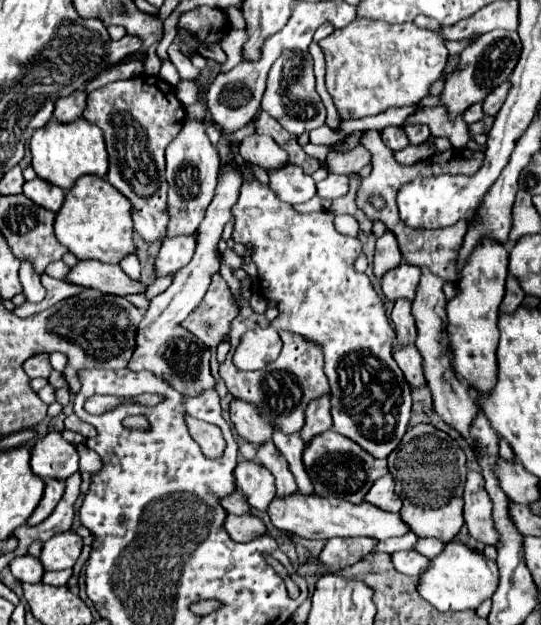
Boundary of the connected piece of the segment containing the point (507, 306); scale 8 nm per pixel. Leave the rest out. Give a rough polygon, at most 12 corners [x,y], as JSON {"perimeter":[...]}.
{"perimeter":[[509,273],[499,309],[513,313],[521,305],[519,281]]}

